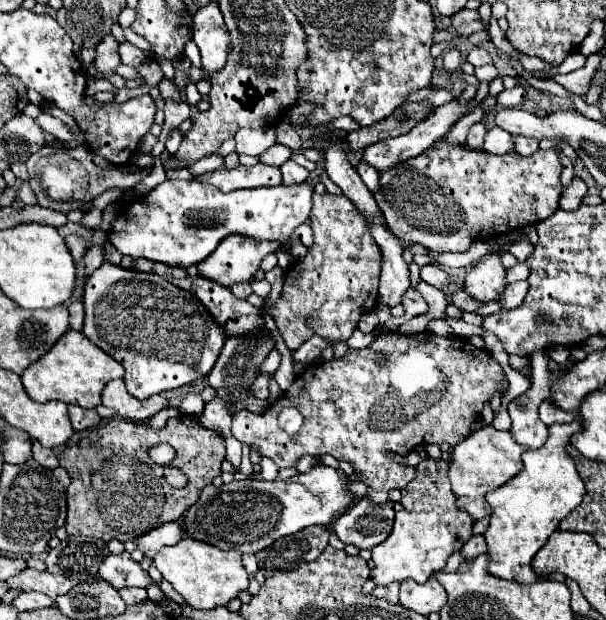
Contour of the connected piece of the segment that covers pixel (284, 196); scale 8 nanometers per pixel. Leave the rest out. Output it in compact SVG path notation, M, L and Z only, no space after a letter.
M165 180L155 190L151 190L147 196L131 200L133 204L121 206L117 212L117 220L109 232L109 242L127 256L135 258L149 258L155 262L165 262L171 266L191 266L207 258L215 246L223 240L227 234L243 234L255 240L277 240L285 244L289 240L289 234L295 230L295 226L303 224L309 218L311 204L313 204L313 186L309 182L301 184L279 184L279 186L263 186L263 188L251 188L251 190L235 190L235 192L219 192L217 188L211 188L207 184L191 182L191 180Z

